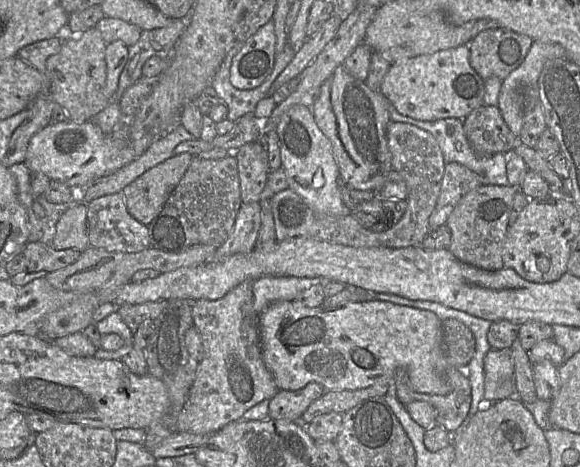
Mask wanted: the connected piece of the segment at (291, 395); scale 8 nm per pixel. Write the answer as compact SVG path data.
M310 382L299 390L279 390L270 399L269 418L300 422L301 416L315 400L325 393L324 387L316 382Z

